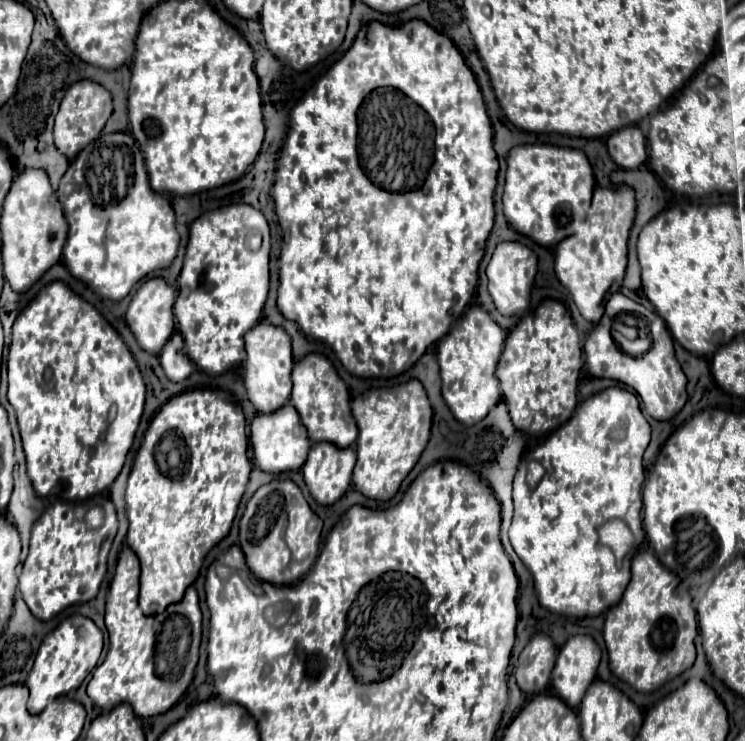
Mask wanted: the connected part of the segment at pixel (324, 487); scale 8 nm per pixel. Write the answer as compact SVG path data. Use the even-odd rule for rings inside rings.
M312 444L302 466L304 482L318 504L334 504L352 482L356 462L354 448L334 448L334 444Z

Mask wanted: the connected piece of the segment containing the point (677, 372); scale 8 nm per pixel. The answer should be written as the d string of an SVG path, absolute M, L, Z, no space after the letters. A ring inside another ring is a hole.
M614 292L610 296L610 300L606 302L606 310L604 310L604 316L602 320L598 322L598 326L594 326L594 330L588 334L586 342L584 342L584 356L586 356L586 366L588 366L588 372L592 376L598 376L598 378L614 378L614 380L620 380L628 386L632 386L642 402L644 402L644 410L656 418L656 420L670 420L686 402L686 376L674 356L674 346L672 346L672 336L664 324L664 320L644 308L642 304L626 298L622 292ZM620 312L630 312L630 314L642 314L646 316L648 320L648 330L650 330L650 338L652 338L652 344L650 344L650 350L644 352L642 356L630 356L626 354L614 340L612 340L612 334L610 334L610 328L612 328L612 320L616 314Z

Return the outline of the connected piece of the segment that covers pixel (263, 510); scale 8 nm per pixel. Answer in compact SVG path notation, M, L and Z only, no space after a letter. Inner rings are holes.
M272 480L248 500L240 520L240 548L256 578L272 584L294 584L314 564L320 550L322 520L312 512L302 490L290 480Z

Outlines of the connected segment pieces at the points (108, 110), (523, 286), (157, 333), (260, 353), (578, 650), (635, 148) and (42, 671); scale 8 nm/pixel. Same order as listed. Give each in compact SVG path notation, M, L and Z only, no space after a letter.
M78 80L78 84L72 84L66 90L66 96L62 98L60 110L56 114L56 122L54 122L54 142L56 148L70 160L76 158L76 154L94 138L98 138L98 134L102 132L106 120L112 114L112 96L106 88L102 88L102 84L94 84L94 80Z
M500 242L486 266L486 276L488 276L488 292L494 298L496 308L504 316L520 314L528 308L528 296L536 276L536 254L518 242Z
M164 278L146 280L132 296L132 302L126 310L126 324L130 326L130 330L142 350L158 356L162 346L166 344L166 340L174 334L174 314L172 314L174 300L176 300L176 288L170 286Z
M266 320L258 322L250 332L246 334L246 374L244 374L244 386L248 392L250 402L258 412L274 412L284 402L288 402L290 392L292 392L292 382L290 382L290 372L294 366L292 360L292 340L288 332L280 326L274 326Z
M576 634L560 648L552 672L554 692L570 706L578 706L586 688L596 678L600 648L588 634Z
M634 124L608 136L608 152L620 168L640 168L646 162L646 138Z
M74 614L74 616L66 618L56 630L52 630L46 636L46 640L42 640L42 648L38 650L34 668L32 668L30 676L26 678L26 686L30 688L28 710L32 714L38 714L54 698L78 688L82 684L82 680L98 664L98 658L102 654L102 642L104 642L102 630L94 624L94 620L90 620L82 614Z

